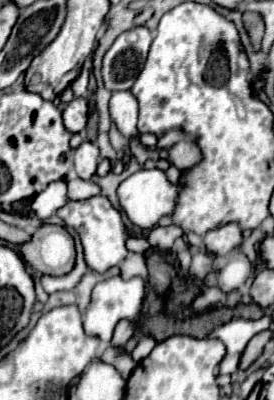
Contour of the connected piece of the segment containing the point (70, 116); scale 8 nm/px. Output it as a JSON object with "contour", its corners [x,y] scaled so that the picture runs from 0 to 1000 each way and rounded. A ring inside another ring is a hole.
{"contour":[[[266,245],[245,270],[230,275],[230,300],[237,300],[237,320],[252,330],[296,330],[318,310],[318,250],[310,245]]]}

